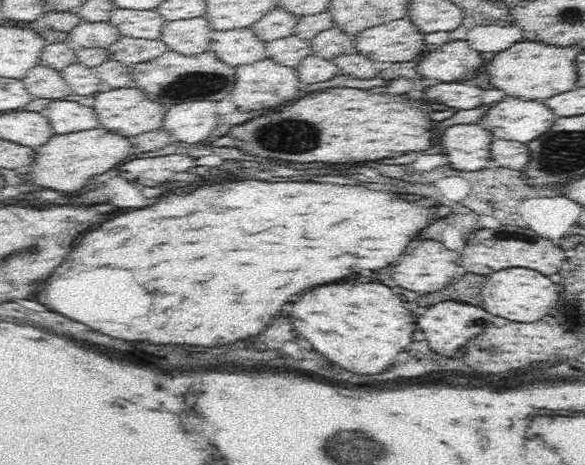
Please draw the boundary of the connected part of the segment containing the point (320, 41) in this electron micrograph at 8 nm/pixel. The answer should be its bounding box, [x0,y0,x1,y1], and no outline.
[311,27,354,59]

